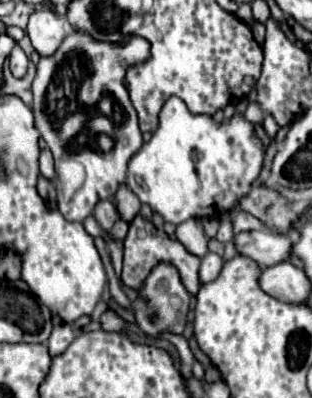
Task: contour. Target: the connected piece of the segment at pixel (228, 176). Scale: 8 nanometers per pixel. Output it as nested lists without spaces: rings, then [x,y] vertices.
[[[179,97],[165,101],[159,113],[159,127],[139,153],[133,155],[127,171],[127,189],[133,191],[141,203],[149,205],[165,221],[179,225],[191,217],[221,215],[235,207],[235,203],[247,195],[251,183],[259,177],[263,165],[263,147],[253,133],[253,125],[245,117],[235,115],[231,121],[217,125],[209,115],[191,115],[187,105]]]

